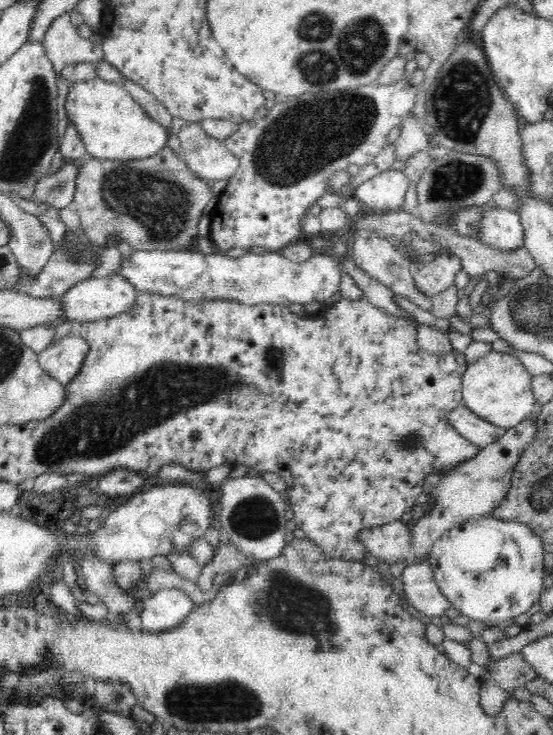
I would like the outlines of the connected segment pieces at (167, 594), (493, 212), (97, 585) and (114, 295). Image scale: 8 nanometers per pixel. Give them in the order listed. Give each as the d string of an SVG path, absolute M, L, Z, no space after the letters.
M178 588L160 589L150 597L142 597L140 628L144 632L170 632L178 628L192 613L195 605L192 600Z
M489 208L480 220L478 240L501 251L512 251L523 246L523 228L517 212Z
M88 555L85 563L85 584L87 590L93 591L103 602L110 613L111 618L119 615L130 614L134 606L138 604L128 592L128 589L120 588L113 576L113 565L94 555Z
M112 274L102 278L88 278L66 291L60 298L63 318L70 322L94 322L126 312L135 303L136 288L122 276Z

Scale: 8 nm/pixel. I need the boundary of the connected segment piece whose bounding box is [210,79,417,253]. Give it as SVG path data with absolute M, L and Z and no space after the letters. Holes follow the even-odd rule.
M405 79L403 82L396 82L390 85L370 84L360 85L356 88L350 89L326 90L322 92L322 94L310 95L310 100L306 100L306 102L302 102L302 104L294 106L294 108L288 108L288 110L284 110L284 108L280 108L280 106L274 106L268 110L270 114L267 114L264 118L255 116L249 121L237 123L237 132L223 141L224 145L226 145L226 149L228 149L228 151L230 151L230 153L232 153L232 155L238 159L240 164L236 170L236 174L234 174L234 176L228 180L228 184L226 184L226 188L224 188L224 192L222 192L219 203L217 204L213 214L215 219L212 220L210 240L212 240L213 246L217 249L216 252L227 252L228 250L232 250L232 248L242 248L242 250L248 252L249 249L256 248L256 246L258 246L258 248L263 248L263 250L266 252L273 253L280 252L286 245L298 241L307 241L308 236L304 235L301 229L301 220L308 212L309 207L312 204L316 204L317 200L328 190L330 190L330 185L328 185L328 183L331 180L331 177L336 172L347 170L348 166L352 164L361 168L369 163L372 163L374 159L380 154L380 152L382 152L382 150L385 148L385 146L382 146L382 144L386 142L386 138L388 138L391 130L394 127L401 125L403 120L408 118L410 110L415 103L416 93L417 88L411 86L407 79ZM364 142L368 142L368 144L376 146L376 154L358 154L358 152L360 152L360 144L364 144Z

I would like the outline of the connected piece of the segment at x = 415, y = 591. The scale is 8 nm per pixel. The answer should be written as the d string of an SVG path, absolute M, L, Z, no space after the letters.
M409 560L400 580L404 583L404 594L408 602L427 617L441 617L451 608L450 601L437 586L428 560Z

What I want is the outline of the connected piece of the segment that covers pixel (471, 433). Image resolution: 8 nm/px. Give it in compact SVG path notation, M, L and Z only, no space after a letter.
M460 405L448 412L449 424L468 439L470 443L480 447L488 446L497 441L505 431L496 427L494 424L482 420L474 414L468 407Z

